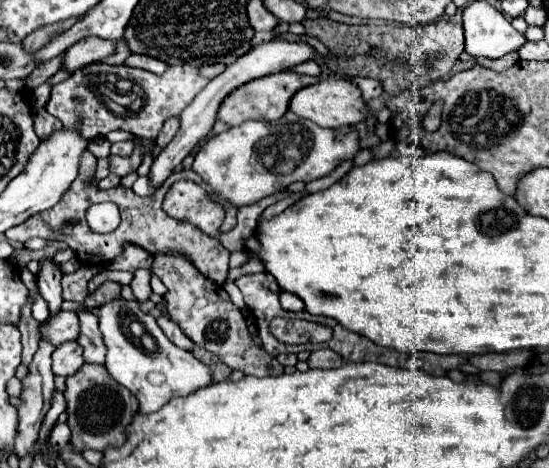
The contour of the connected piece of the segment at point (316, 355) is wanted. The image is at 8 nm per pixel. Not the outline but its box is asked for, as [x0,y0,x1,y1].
[307,347,345,369]

